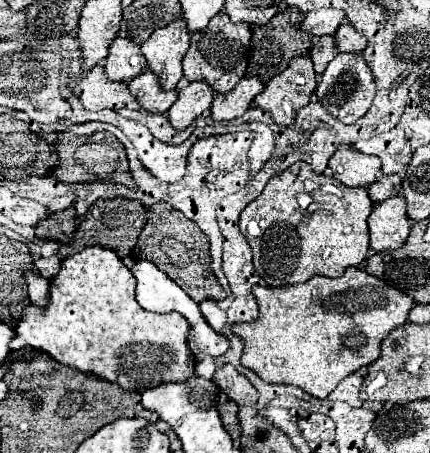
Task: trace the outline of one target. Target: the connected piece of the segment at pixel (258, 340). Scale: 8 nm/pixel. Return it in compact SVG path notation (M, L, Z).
M347 267L343 277L331 279L323 275L311 277L311 281L285 287L253 287L253 295L259 305L259 317L253 323L239 323L233 327L245 343L241 365L255 371L265 383L295 385L317 399L325 399L341 379L369 365L379 357L379 343L391 329L407 321L413 299L395 287L387 285L379 277L369 275L359 267Z

